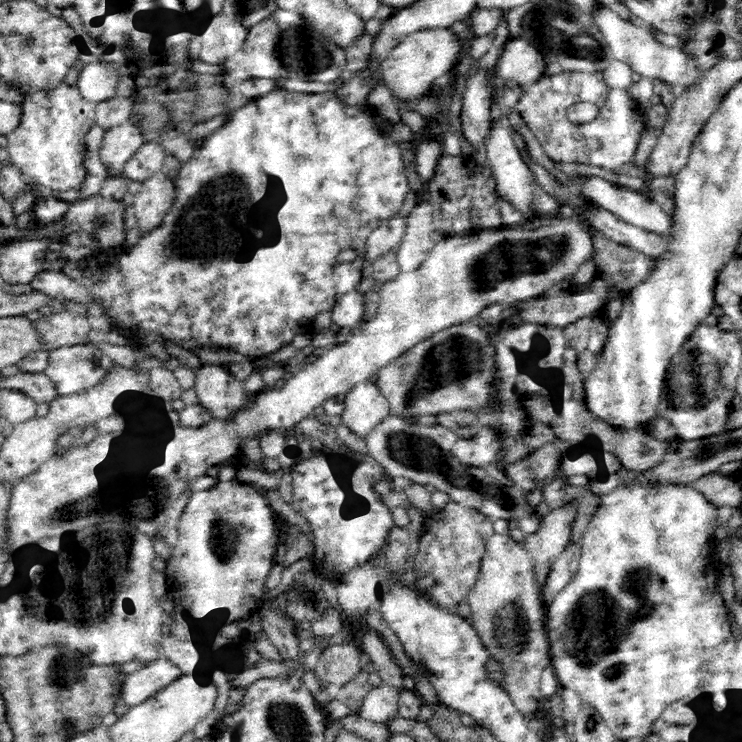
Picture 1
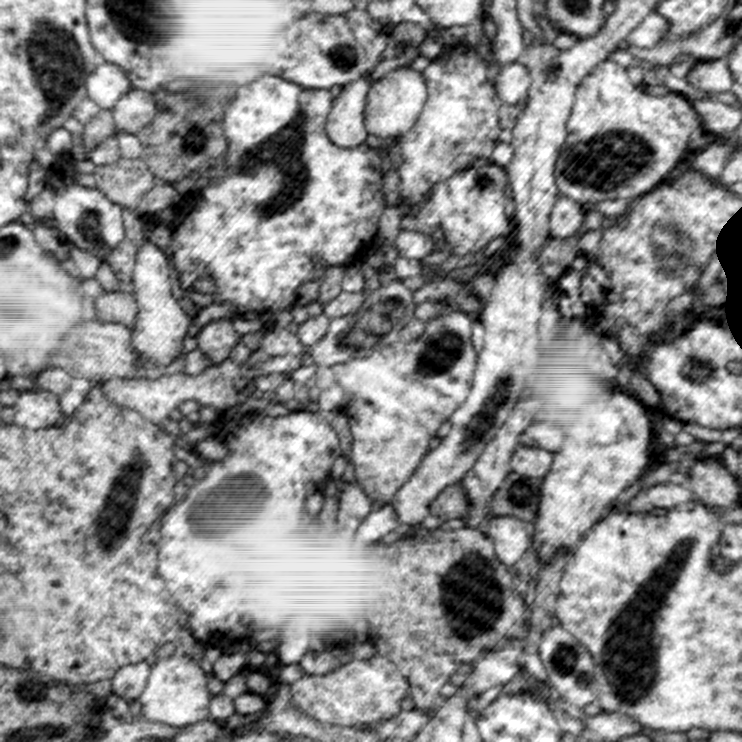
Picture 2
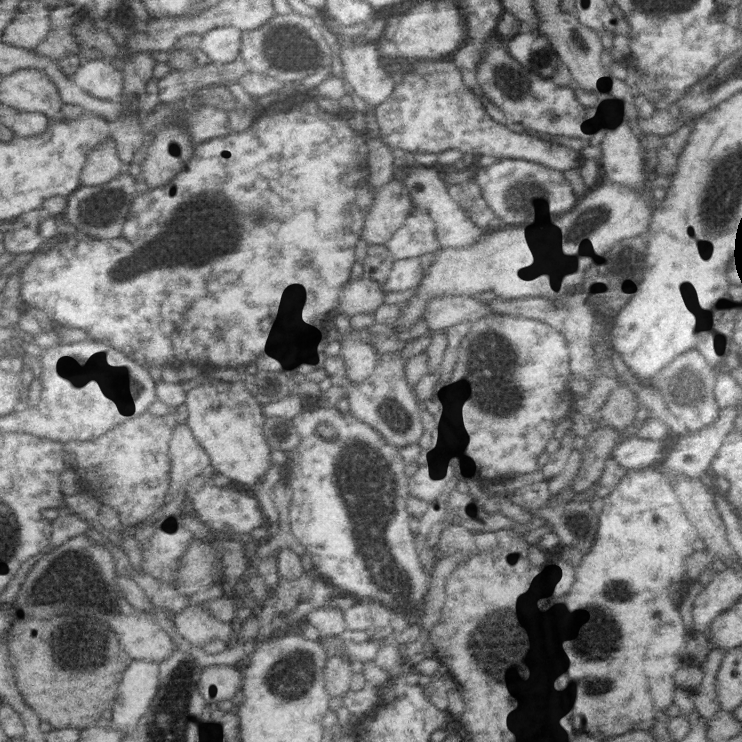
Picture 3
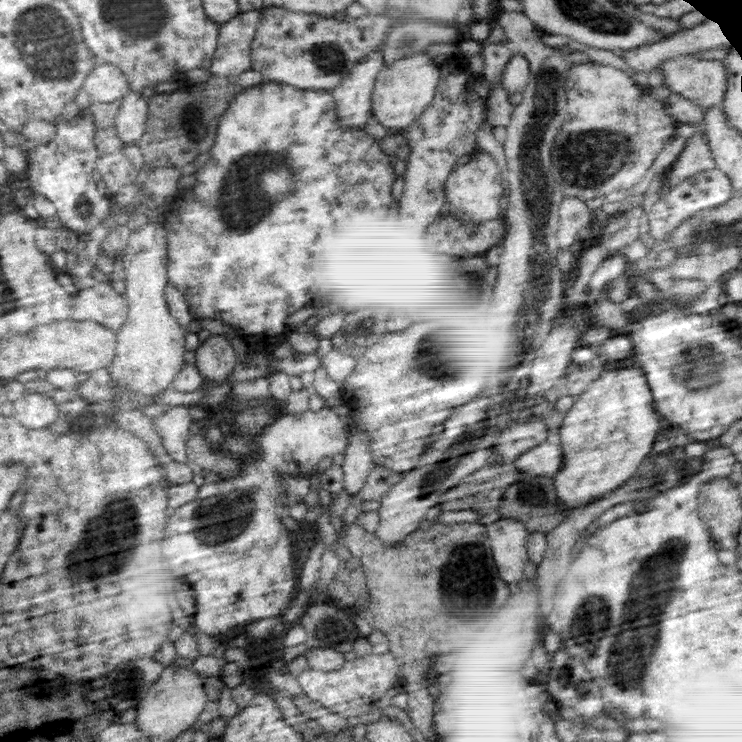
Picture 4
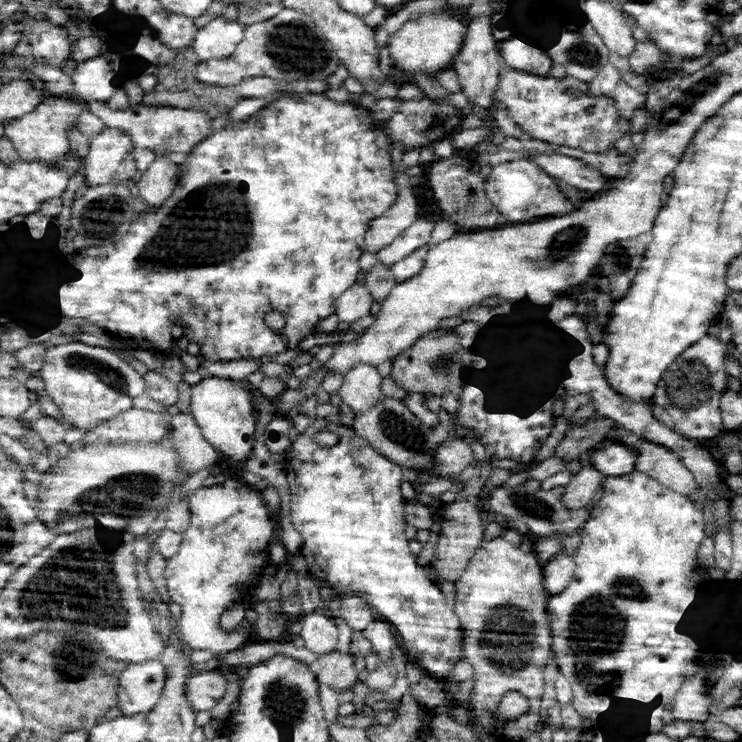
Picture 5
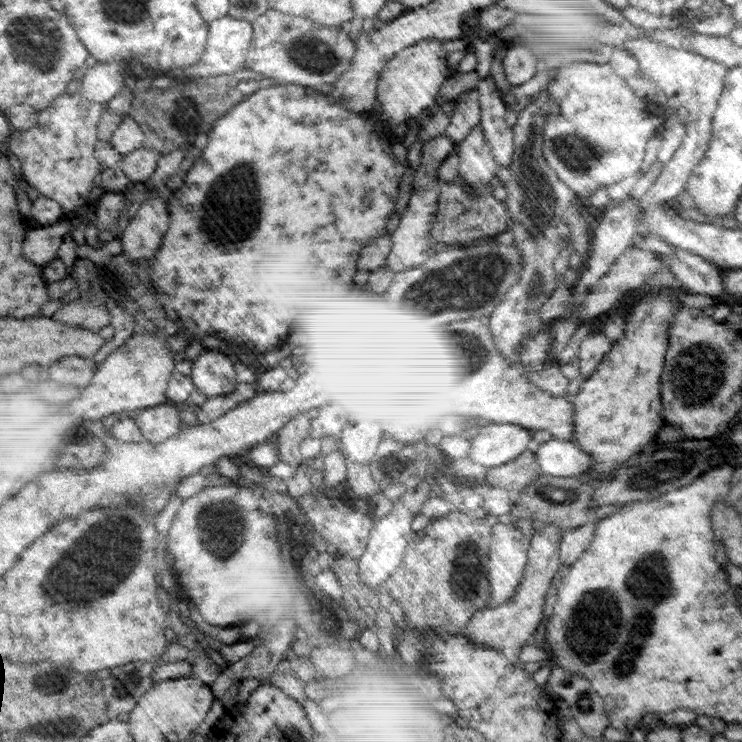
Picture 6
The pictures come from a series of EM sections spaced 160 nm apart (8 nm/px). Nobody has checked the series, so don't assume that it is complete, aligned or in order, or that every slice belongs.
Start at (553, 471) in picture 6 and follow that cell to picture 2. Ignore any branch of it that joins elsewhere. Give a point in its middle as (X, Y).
(530, 462)

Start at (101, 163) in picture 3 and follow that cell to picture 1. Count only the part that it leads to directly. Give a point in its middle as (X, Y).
(121, 143)

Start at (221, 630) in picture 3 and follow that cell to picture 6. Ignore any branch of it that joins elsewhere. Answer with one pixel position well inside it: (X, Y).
(228, 558)

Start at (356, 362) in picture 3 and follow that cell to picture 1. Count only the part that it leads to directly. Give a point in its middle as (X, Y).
(366, 406)

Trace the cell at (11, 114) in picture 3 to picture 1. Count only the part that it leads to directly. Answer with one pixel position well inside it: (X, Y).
(49, 147)

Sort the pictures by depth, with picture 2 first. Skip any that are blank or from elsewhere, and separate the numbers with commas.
2, 4, 6, 1, 5, 3

